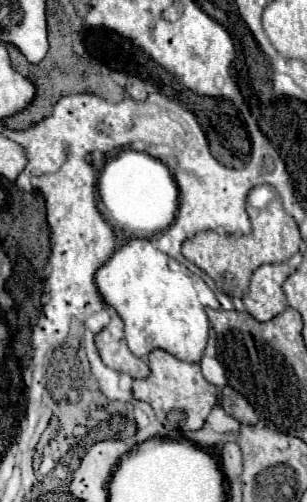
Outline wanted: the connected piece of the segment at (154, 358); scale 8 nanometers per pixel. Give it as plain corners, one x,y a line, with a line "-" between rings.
153,350
149,354
149,368
151,368
149,378
133,382
133,396
137,400
151,404
159,422
167,430
179,430
179,432
201,430
211,408
219,402
219,390
217,390
217,386
209,384
203,378
201,366
181,362
165,350

